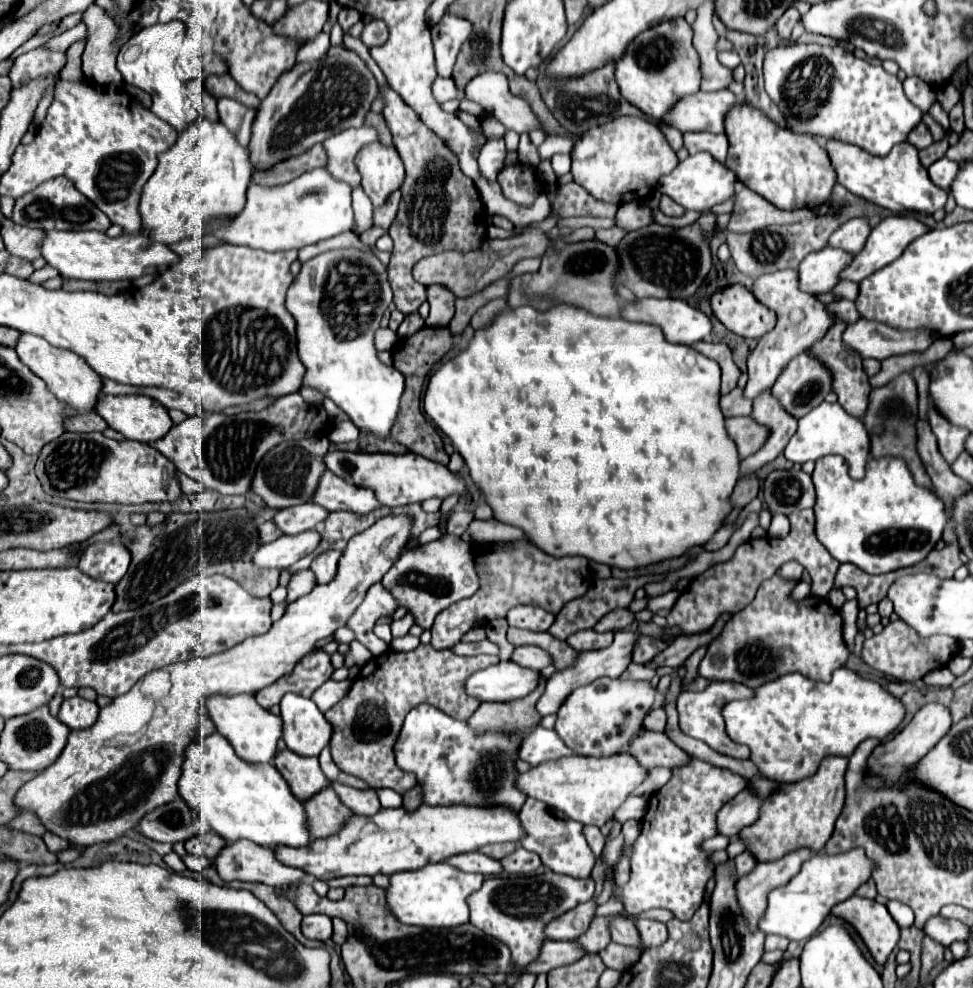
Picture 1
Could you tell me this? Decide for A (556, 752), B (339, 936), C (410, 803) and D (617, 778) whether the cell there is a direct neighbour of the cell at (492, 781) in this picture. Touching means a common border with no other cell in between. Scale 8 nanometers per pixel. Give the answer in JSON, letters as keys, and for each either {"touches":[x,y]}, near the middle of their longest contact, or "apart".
{"A":{"touches":[518,747]},"B":"apart","C":{"touches":[422,790]},"D":{"touches":[517,787]}}

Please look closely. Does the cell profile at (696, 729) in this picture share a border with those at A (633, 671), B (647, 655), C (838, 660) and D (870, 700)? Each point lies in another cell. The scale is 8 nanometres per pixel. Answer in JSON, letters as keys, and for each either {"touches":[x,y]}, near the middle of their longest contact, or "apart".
{"A":"apart","B":"apart","C":{"touches":[734,681]},"D":{"touches":[724,723]}}

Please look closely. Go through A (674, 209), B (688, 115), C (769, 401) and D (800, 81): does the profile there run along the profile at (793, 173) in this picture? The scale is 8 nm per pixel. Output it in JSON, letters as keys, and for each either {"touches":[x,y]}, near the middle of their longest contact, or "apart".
{"A":"apart","B":{"touches":[725,115]},"C":"apart","D":{"touches":[804,133]}}

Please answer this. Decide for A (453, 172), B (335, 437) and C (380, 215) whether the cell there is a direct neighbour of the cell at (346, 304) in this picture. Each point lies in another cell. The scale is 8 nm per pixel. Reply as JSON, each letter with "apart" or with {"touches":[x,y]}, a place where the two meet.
{"A":{"touches":[389,283]},"B":{"touches":[355,425]},"C":"apart"}

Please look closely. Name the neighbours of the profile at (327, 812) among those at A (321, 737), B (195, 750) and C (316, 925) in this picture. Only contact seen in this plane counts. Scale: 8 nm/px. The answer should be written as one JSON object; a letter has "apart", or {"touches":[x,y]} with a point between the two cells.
{"A":"apart","B":{"touches":[305,820]},"C":"apart"}

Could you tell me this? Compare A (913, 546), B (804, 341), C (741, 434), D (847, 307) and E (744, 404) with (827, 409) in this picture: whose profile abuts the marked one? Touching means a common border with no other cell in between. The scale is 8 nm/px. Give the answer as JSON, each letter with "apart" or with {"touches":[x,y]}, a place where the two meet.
{"A":{"touches":[847,466]},"B":"apart","C":"apart","D":"apart","E":"apart"}

